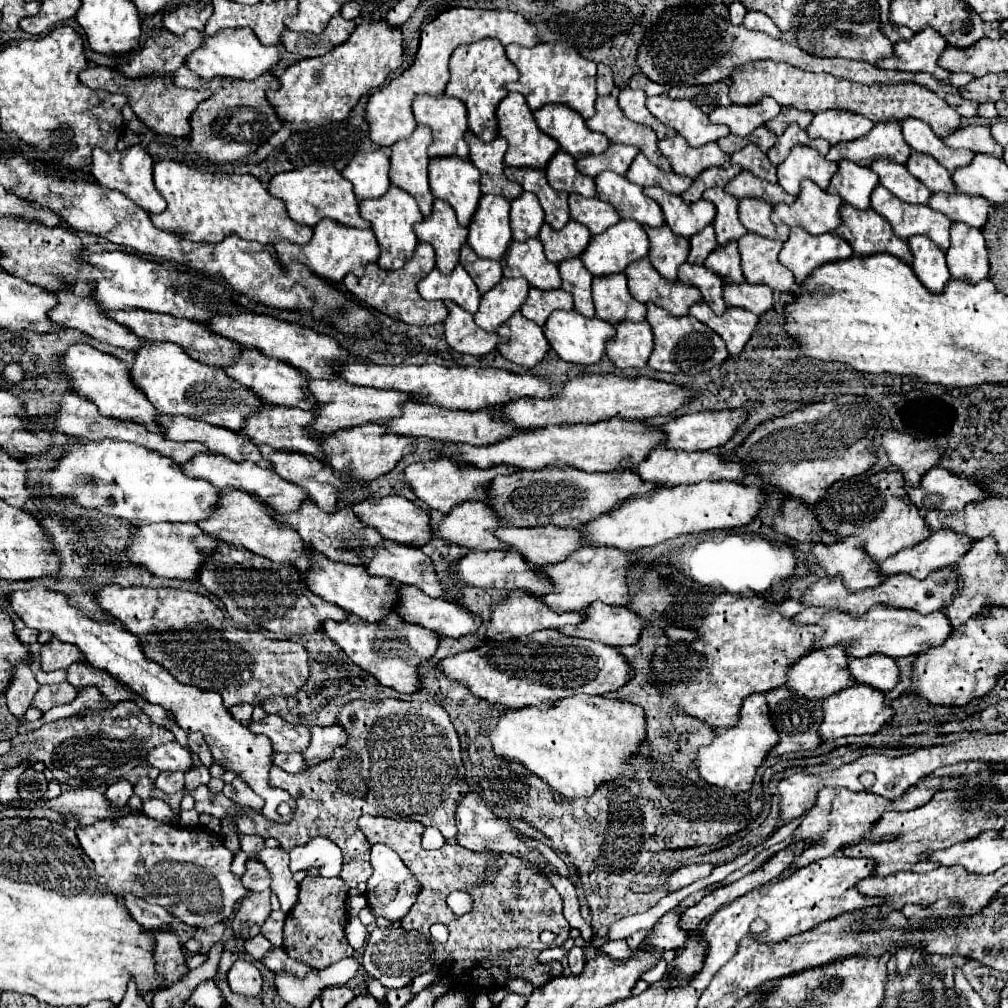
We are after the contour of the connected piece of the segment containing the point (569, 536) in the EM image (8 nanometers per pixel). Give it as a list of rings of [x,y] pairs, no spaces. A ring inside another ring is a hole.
[[[499,528],[495,536],[521,552],[531,568],[565,562],[575,550],[583,548],[583,536],[575,528]]]

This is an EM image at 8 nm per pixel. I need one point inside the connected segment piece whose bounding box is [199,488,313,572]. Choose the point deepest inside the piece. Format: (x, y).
(241, 519)

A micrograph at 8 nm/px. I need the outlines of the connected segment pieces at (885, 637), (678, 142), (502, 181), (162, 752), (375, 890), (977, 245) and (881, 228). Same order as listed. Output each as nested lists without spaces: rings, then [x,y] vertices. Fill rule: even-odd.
[[[873,606],[863,616],[851,616],[839,610],[825,610],[825,636],[817,640],[817,648],[835,646],[839,642],[855,642],[849,646],[849,656],[865,658],[869,654],[885,654],[891,658],[915,656],[923,650],[939,646],[939,642],[947,640],[953,632],[949,618],[943,612],[931,612],[927,616],[919,616],[915,610],[893,608],[893,606]]]
[[[679,134],[673,138],[659,140],[659,150],[669,158],[677,174],[697,178],[709,166],[723,166],[729,156],[717,146],[717,142],[707,142],[705,146],[693,148]]]
[[[465,132],[465,142],[469,144],[469,158],[481,172],[481,192],[497,194],[507,200],[515,200],[523,188],[503,174],[503,156],[507,152],[507,140],[497,136],[491,142],[483,142],[471,132]]]
[[[173,740],[151,750],[147,756],[147,762],[159,770],[187,772],[193,766],[193,756],[187,748],[183,748],[179,742]]]
[[[373,844],[371,864],[373,864],[373,876],[367,882],[367,894],[365,894],[369,908],[373,910],[375,918],[385,918],[389,922],[403,920],[419,896],[421,884],[417,882],[415,874],[403,864],[403,860],[385,844]]]
[[[963,222],[951,226],[951,246],[947,250],[947,266],[951,278],[977,284],[987,278],[989,260],[985,240],[979,228],[971,228]]]
[[[843,204],[839,214],[841,214],[841,226],[835,230],[835,234],[839,234],[851,244],[855,256],[887,252],[901,258],[907,264],[913,262],[909,244],[899,236],[895,236],[891,224],[875,210],[871,208],[857,210],[853,206]]]

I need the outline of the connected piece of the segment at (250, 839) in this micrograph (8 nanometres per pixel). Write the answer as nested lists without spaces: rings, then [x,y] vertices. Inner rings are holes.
[[[239,834],[241,838],[241,850],[251,854],[251,852],[261,852],[265,848],[265,840],[261,836],[245,836],[245,834]]]

